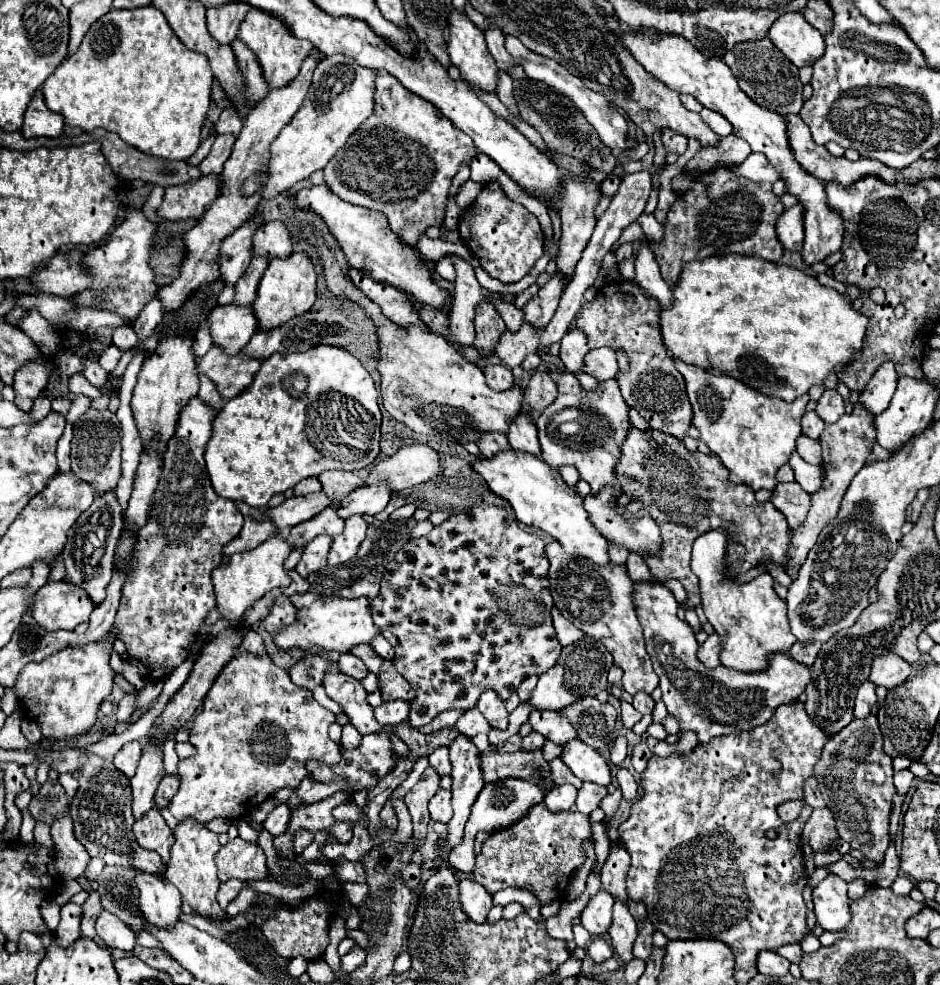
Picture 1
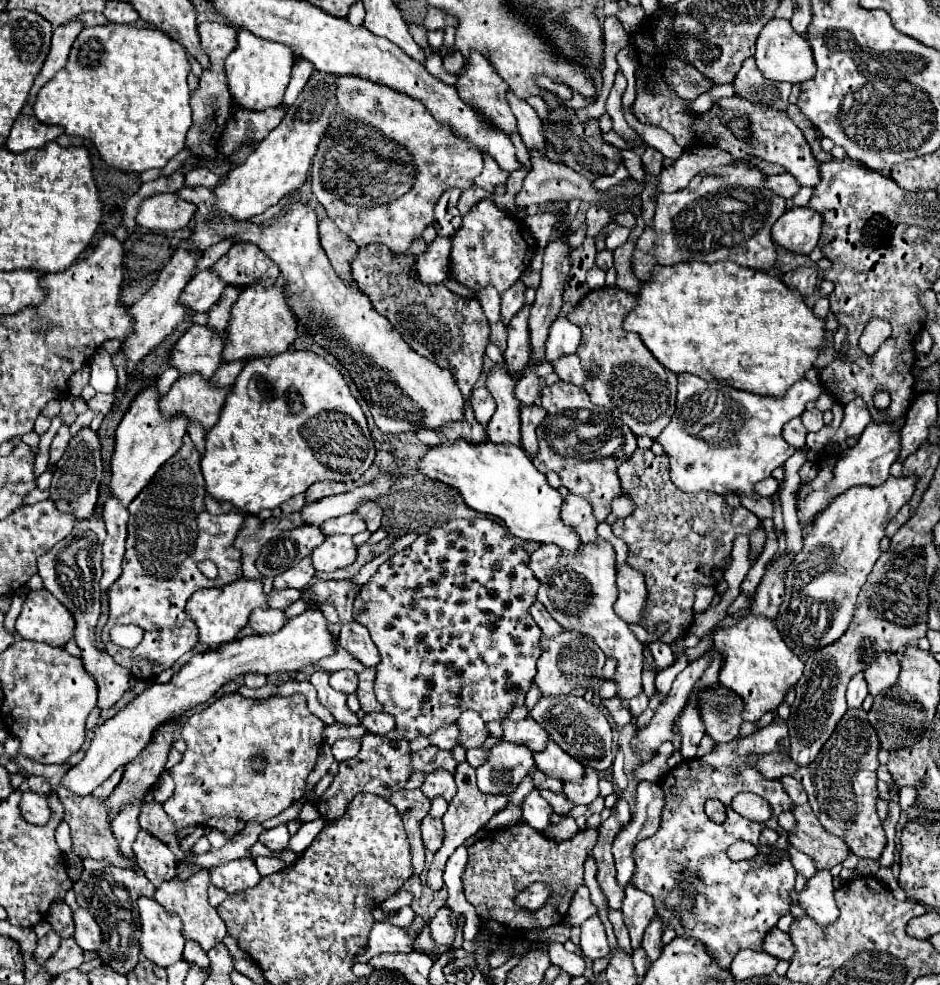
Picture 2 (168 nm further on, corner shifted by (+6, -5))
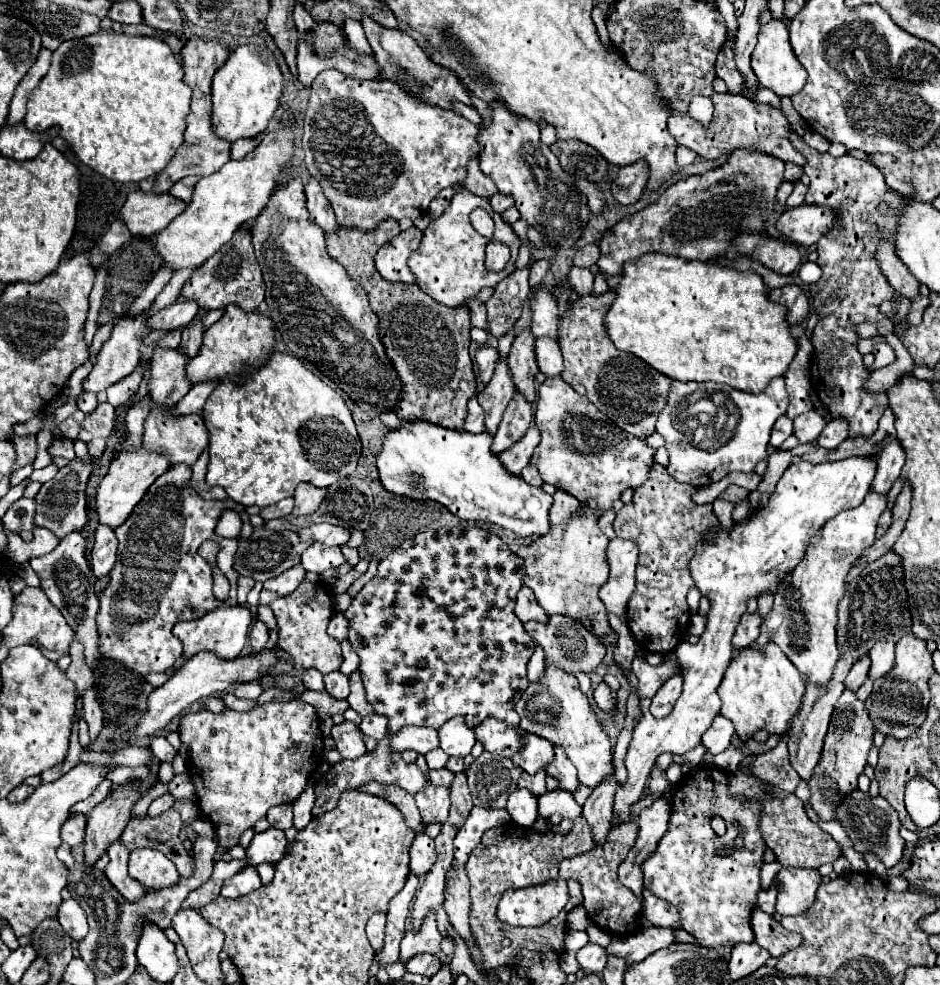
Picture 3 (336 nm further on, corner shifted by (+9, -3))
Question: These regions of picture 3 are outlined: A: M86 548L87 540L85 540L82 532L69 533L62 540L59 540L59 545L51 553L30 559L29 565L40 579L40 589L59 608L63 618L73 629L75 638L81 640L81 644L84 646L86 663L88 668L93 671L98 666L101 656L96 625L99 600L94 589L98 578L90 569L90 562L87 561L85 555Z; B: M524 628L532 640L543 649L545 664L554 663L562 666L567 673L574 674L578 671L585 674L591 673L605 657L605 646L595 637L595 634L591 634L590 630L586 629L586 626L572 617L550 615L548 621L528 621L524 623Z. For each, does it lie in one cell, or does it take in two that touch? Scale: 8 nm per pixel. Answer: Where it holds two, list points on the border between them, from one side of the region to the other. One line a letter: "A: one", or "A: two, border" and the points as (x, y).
A: one
B: one

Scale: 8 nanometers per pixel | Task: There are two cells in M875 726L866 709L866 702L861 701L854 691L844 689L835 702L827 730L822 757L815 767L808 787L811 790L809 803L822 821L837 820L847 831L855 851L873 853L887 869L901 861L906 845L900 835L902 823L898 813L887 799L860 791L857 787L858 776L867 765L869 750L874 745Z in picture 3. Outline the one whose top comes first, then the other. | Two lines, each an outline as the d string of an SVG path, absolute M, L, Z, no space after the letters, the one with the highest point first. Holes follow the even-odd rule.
M844 689L843 694L835 702L827 730L822 757L815 767L808 787L811 790L809 803L822 821L835 820L835 809L840 801L858 789L858 776L867 765L869 750L874 745L875 726L866 709L866 702L861 701L854 691Z
M859 789L852 790L835 809L835 820L847 831L847 837L851 839L855 851L861 854L873 853L887 869L895 867L901 861L906 847L906 841L899 833L902 823L897 811L881 795L872 797Z

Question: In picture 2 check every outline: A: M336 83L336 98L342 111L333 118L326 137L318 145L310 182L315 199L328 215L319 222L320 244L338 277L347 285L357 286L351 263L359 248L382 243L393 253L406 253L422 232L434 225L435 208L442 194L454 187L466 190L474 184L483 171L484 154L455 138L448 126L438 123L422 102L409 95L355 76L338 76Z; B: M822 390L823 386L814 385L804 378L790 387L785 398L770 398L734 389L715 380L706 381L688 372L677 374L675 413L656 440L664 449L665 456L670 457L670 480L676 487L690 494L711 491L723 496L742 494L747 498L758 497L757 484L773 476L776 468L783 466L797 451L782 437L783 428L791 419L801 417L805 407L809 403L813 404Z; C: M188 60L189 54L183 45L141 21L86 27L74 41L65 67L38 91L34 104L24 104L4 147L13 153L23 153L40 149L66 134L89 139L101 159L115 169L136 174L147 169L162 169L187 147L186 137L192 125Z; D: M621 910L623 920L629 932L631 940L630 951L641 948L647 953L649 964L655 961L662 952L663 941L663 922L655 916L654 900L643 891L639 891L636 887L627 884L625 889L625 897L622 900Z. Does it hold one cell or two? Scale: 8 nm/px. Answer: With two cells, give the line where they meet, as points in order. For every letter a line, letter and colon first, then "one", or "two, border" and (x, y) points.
A: two, border (328, 218), (344, 233), (359, 247)
B: one
C: two, border (33, 104), (33, 114), (40, 121), (59, 124), (65, 133)
D: two, border (654, 915), (643, 930), (641, 947)

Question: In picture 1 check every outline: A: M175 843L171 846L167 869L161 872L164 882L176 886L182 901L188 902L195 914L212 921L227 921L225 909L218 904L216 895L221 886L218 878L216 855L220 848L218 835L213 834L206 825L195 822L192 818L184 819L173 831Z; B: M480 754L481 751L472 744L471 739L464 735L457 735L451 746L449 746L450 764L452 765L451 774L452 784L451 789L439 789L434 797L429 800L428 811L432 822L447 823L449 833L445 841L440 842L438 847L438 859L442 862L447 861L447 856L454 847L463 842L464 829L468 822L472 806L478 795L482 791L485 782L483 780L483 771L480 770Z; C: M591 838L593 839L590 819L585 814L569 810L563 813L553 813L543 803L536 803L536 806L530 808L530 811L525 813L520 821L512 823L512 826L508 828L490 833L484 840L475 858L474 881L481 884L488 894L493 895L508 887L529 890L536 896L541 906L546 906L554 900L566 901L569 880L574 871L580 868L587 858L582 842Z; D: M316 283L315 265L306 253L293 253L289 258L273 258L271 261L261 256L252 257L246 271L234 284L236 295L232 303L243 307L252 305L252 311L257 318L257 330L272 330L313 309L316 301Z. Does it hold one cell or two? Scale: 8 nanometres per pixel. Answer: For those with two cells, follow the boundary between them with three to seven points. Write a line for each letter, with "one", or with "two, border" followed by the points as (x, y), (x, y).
A: one
B: two, border (451, 789), (450, 805), (452, 814), (447, 823)
C: one
D: two, border (269, 261), (257, 284), (255, 297), (251, 304)

